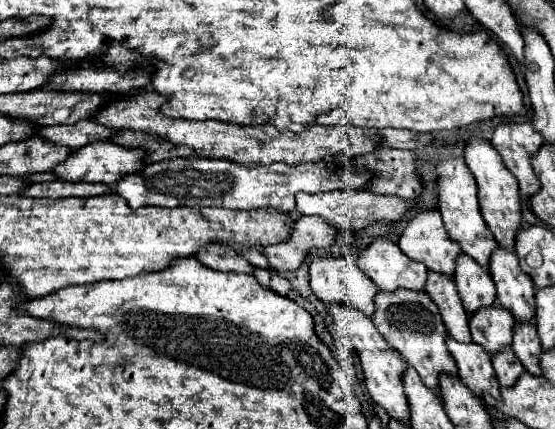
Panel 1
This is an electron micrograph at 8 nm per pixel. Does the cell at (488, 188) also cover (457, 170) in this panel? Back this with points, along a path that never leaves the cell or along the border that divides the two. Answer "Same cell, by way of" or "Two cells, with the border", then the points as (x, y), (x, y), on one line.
Two cells, with the border (463, 158), (475, 177), (481, 214), (489, 230), (495, 236), (498, 246)

